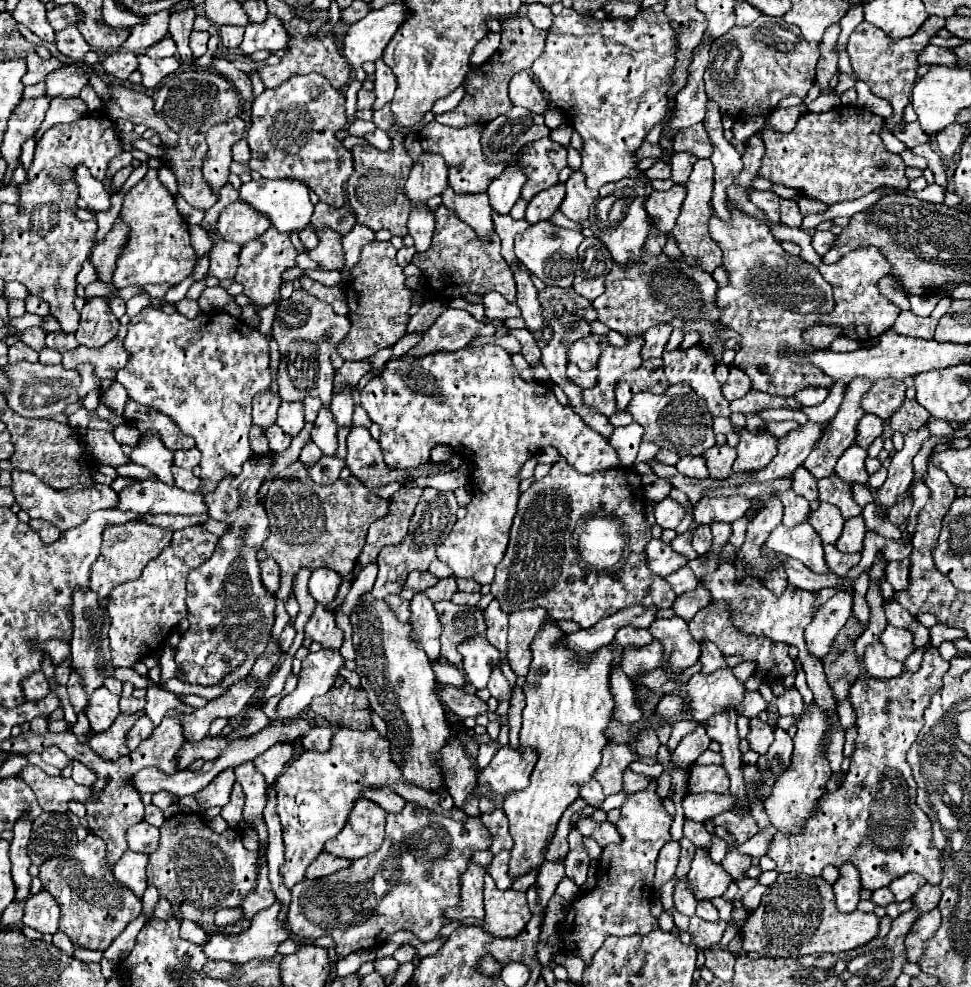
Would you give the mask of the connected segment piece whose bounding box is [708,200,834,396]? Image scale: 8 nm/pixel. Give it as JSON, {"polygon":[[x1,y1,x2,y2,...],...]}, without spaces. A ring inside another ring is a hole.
{"polygon":[[730,200,728,206,732,214,730,220,720,220,712,210,708,230,722,250,724,268,728,272,728,284,716,292,720,326,742,336,742,350,736,354,734,366,748,372,752,388,774,396,794,396,808,386,830,388,834,384,832,378,824,376,819,368,811,364,794,364,778,354,780,344,792,346,798,352,812,352,812,348,802,342,802,330,816,326,820,314,834,308,830,284,820,276,816,266,804,262,800,256,784,252,762,220,742,212]]}

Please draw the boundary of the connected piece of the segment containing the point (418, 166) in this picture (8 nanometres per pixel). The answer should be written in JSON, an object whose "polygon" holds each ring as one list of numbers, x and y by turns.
{"polygon":[[424,152,410,170,406,180,406,196,414,204,424,204,430,196,442,194,448,188,448,166,442,156]]}

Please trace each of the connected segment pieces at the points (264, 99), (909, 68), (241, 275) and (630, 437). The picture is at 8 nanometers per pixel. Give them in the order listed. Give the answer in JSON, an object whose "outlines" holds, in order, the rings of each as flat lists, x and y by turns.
{"outlines":[[[306,74,306,76,292,76,288,82,280,84,274,90,264,90,252,102,252,124,246,132,246,140,250,144,250,168,256,170,262,178,296,178,304,182,312,192,318,194,322,202,332,208,344,206,344,184,348,176,354,172,354,162,350,150,336,140,336,132,346,126,346,112,344,112,344,94,334,90,324,76]],[[930,16,916,34,912,34,904,40,892,40,890,36,886,36,880,28,876,28,870,22,858,24,858,28,850,34,848,54,850,54,854,74,858,76,858,80,862,80,870,86,872,94,888,100,890,106,894,108,894,116,886,120,890,130,894,128,894,124,902,122,902,112,904,112,906,104,910,102,910,94,912,94,912,88,916,84,916,70,920,66,918,54,924,50,924,46,928,46,930,38,936,36,936,32,940,28,944,28,944,22,946,20,940,16]],[[268,228,262,236,248,242,240,250,240,266,236,270,234,280,244,286,244,296,250,298,250,304,256,308,266,308,270,304,280,302,280,282,282,272,296,266,298,250,292,246,288,234,276,232,276,228]],[[632,422,630,426,616,428,614,434,608,438,610,444,616,448,620,462,624,466,630,466,636,460,638,446,642,442,642,434,644,434,644,428,640,428,640,424,636,424,636,422]]]}

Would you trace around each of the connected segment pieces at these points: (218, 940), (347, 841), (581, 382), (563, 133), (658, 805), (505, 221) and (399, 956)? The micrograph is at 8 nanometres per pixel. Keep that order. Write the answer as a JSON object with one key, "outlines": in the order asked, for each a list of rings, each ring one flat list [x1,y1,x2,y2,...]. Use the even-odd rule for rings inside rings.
{"outlines":[[[276,900,270,908,266,910,260,910,258,916,254,916,252,924,248,930,244,930,242,934,238,936,228,936,228,934,212,934,210,936,210,942,206,942,202,946,204,954,210,958,210,960,228,960,232,964,244,964,244,962,250,962,254,958,270,958,276,954,276,948,290,938,290,930,278,920,278,912,280,912,282,904]],[[366,798,356,800,346,828,340,836,328,840,324,850,332,856,342,856,348,860,368,856,380,848,384,840,384,824,386,812,378,804]],[[568,363,568,378,582,389,593,387,598,381,598,371,596,368,588,371,578,370,575,364]],[[562,124,562,126,558,126,556,130,552,130,550,132,550,140,554,140,554,142,558,142,560,146,564,146,564,148,568,148,570,146,570,136,572,136,572,128,570,128,570,124]],[[650,780,648,788,630,794,620,810,622,816,616,828,622,834,622,842,604,848,598,864,600,872,596,888,582,892,570,904,568,914,560,926,564,950,580,956,586,964,608,936,648,934,658,928,656,918,650,914,648,898,652,898,650,890,658,852,670,840,672,816,664,810,662,800,656,794,656,780]],[[492,210,492,222,496,224,494,232,500,236,502,240,502,256,508,264,518,264,516,256,514,256,514,236,518,232,524,232,524,228,528,228,526,220,514,220,510,214,498,214]],[[404,944,400,946,396,952,394,952,394,958,404,964,404,962,414,962,416,960,416,950,410,946,410,944]]]}

